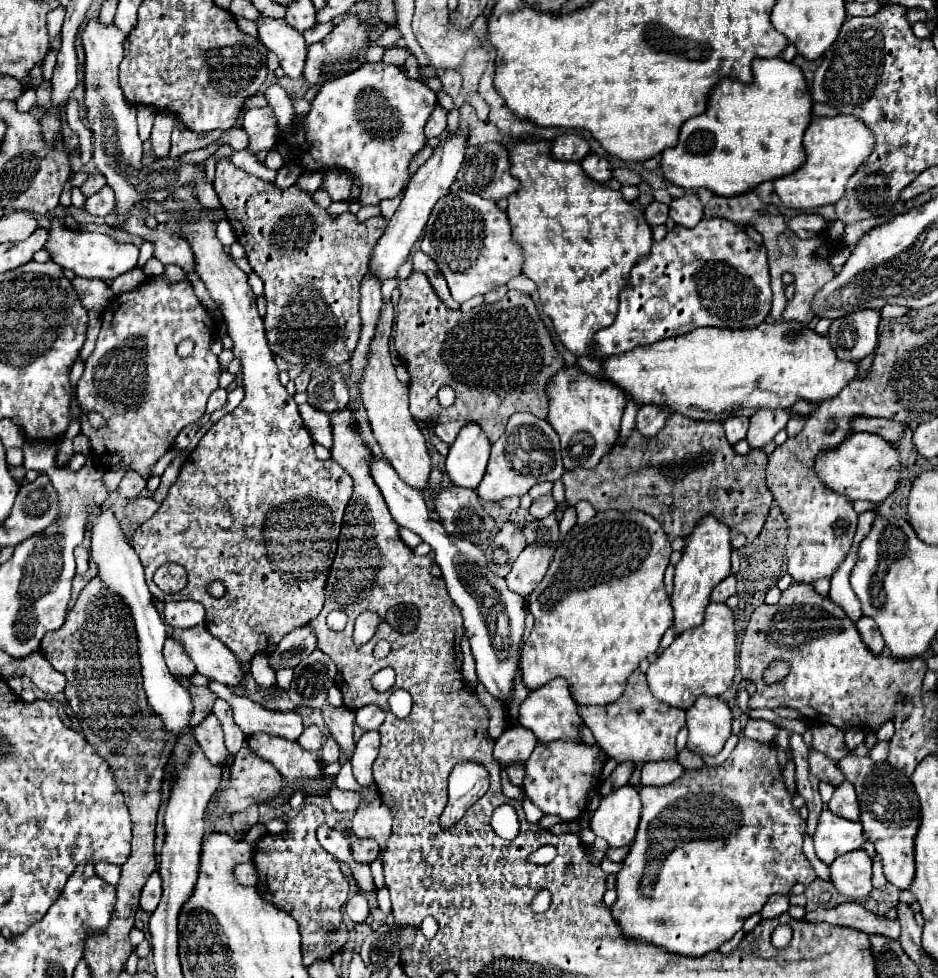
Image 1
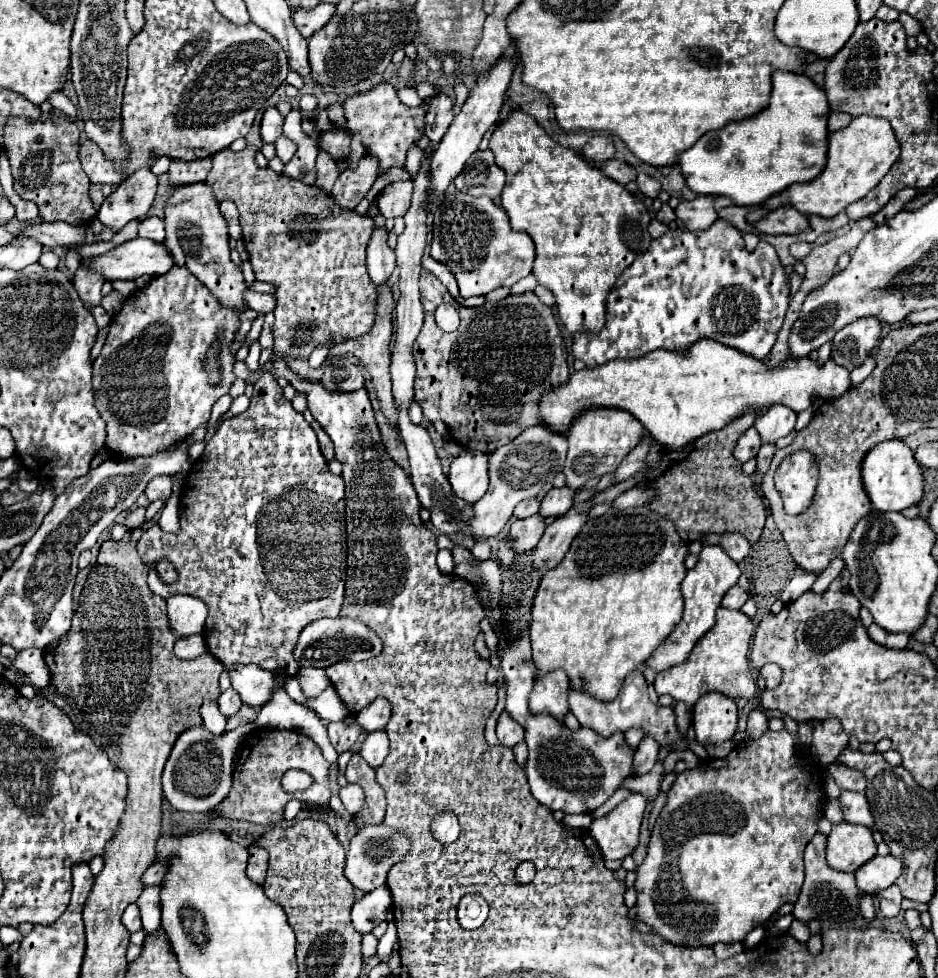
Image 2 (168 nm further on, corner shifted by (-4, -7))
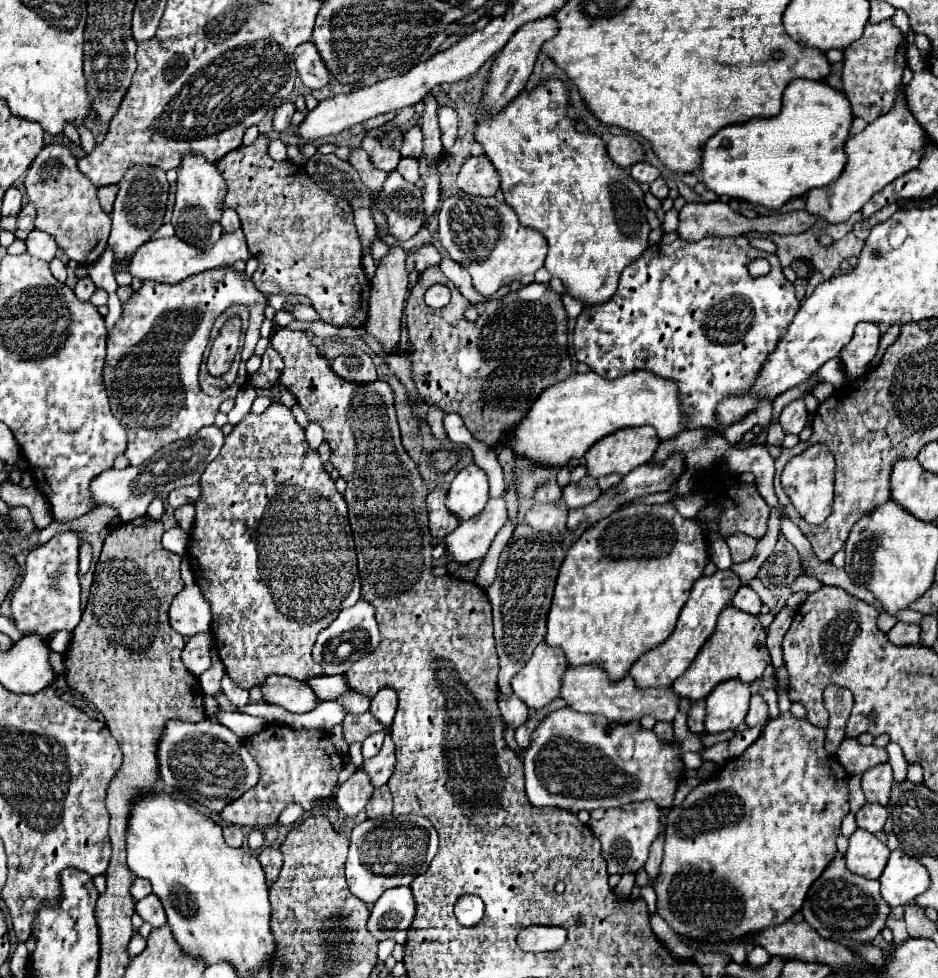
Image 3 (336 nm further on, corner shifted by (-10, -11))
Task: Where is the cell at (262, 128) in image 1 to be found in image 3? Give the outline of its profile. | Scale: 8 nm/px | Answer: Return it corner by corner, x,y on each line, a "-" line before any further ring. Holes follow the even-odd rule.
291,102
281,104
281,106
275,110
275,114
273,114
273,128
275,128
277,132
287,130
287,128
291,126
291,116
293,116
293,112
295,112
295,104
291,104

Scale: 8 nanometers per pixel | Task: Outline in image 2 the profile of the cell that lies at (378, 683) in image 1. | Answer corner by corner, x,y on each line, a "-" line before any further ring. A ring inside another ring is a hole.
383,696
375,698
369,706
365,706
363,710
359,710
359,712
355,714
355,720
363,726
365,732
383,730
389,718
391,718
391,704
389,704
389,700
383,698

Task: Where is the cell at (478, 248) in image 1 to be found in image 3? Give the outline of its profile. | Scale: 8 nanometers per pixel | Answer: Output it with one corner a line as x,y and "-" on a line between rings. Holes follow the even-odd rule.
465,192
443,200
439,210
439,242
445,252
471,274
473,288
487,298
501,286
509,286
513,280
535,274
543,268
547,256
545,238
537,230
521,226
509,204

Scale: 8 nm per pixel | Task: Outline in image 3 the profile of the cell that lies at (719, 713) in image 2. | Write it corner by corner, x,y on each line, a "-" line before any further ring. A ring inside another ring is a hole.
727,680
725,684
719,684
705,700
705,730
709,734
737,730
745,722
749,696
751,688
747,684
737,684
737,680

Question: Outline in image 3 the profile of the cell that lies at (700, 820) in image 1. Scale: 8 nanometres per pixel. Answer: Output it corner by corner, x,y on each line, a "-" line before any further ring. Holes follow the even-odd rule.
791,712
779,714
777,720
771,720
761,736
737,758
731,758
731,764
727,764
719,776
699,784
697,788
693,788
687,798
683,800
681,806
675,806
669,814
667,814
667,838
665,838
665,854
663,854
663,862
659,868
657,878
651,882
651,886
657,892
657,912
659,916
683,938
687,940
699,940
699,942
733,942
737,938
743,938
747,934
765,930
769,926
777,926
787,922
795,912
801,910
801,904
805,900
805,894
809,890
809,886
813,884
813,880
817,880
817,876
821,876
821,872
825,870
825,864
835,856
837,848
835,848
835,838
839,836
839,828
841,828
841,820
849,814
849,802
847,802
847,774
843,772
841,764
837,764
833,756
825,756
825,732
813,724
809,724
809,720
799,720
795,718

